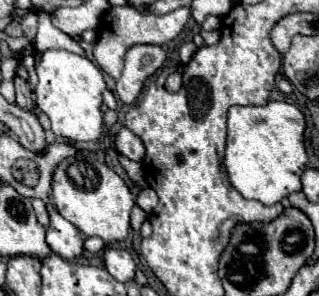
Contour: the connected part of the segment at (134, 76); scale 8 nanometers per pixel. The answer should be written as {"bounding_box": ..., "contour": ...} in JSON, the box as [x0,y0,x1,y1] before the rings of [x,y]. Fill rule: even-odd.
{"bounding_box":[116,44,166,104],"contour":[[[136,44],[126,52],[126,64],[122,76],[116,80],[118,98],[124,104],[134,104],[144,80],[152,76],[166,60],[166,52],[160,46],[152,44]]]}

